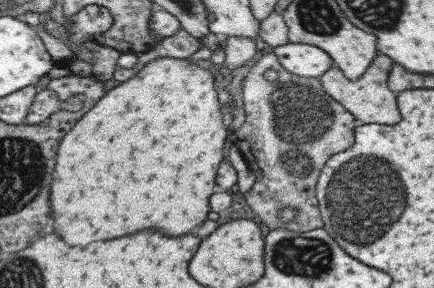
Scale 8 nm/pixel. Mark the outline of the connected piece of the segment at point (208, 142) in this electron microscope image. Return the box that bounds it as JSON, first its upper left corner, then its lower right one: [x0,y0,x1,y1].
[51,57,229,247]

